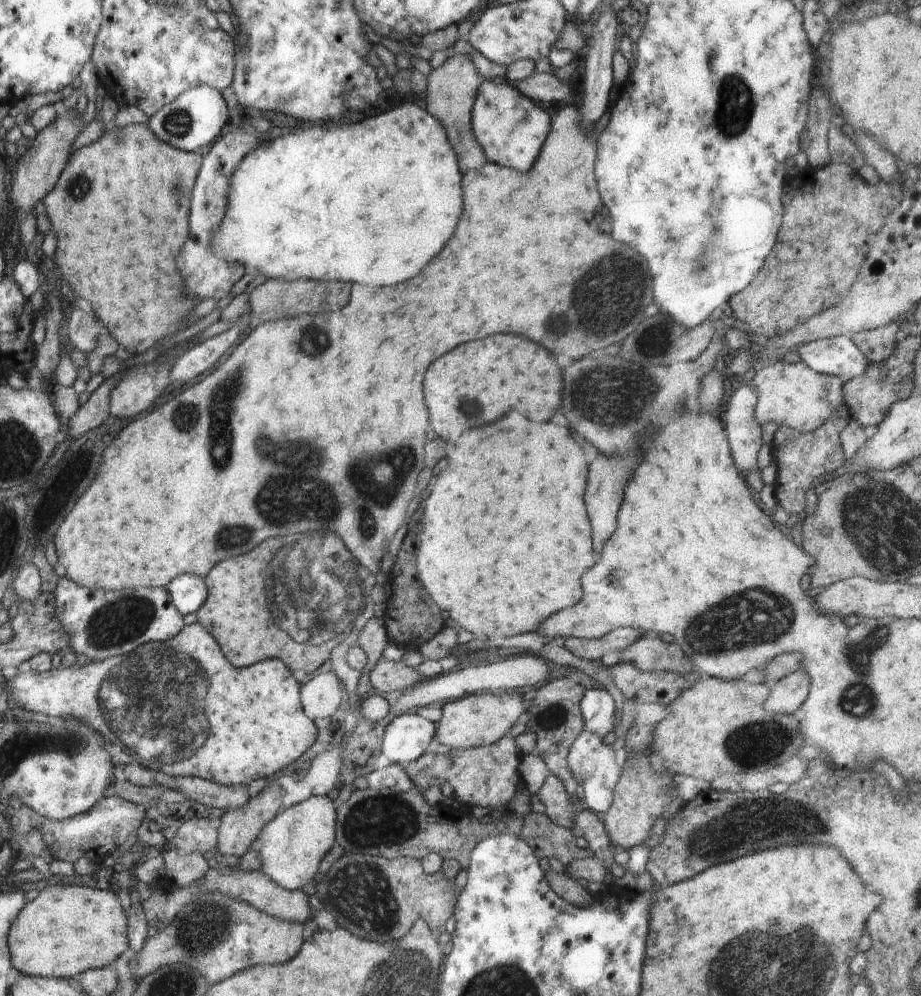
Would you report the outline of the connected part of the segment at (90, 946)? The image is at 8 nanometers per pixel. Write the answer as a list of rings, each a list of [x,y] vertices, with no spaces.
[[[48,885],[39,896],[25,904],[10,927],[8,943],[14,970],[31,977],[77,979],[84,971],[114,965],[129,950],[128,916],[121,899],[116,896],[110,891],[79,885]]]

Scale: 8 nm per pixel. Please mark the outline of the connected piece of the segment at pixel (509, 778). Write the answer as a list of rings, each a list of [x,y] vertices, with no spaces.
[[[510,734],[504,735],[491,745],[474,748],[444,747],[434,740],[424,755],[403,767],[414,786],[420,789],[441,788],[446,782],[453,788],[453,795],[470,808],[480,805],[510,812],[515,790],[523,786],[518,770],[522,756]]]

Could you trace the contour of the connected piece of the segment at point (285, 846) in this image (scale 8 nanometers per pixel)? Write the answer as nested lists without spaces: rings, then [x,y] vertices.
[[[316,795],[293,804],[275,817],[262,829],[259,851],[262,865],[258,871],[270,877],[282,888],[302,889],[306,883],[314,883],[312,878],[319,870],[323,856],[337,842],[336,804],[328,796]]]

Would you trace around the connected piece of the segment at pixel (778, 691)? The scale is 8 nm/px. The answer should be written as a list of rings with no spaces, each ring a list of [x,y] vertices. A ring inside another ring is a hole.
[[[802,668],[795,670],[792,674],[781,678],[775,686],[769,689],[769,695],[763,707],[767,711],[792,715],[803,705],[809,695],[810,685],[810,675],[807,675]]]

